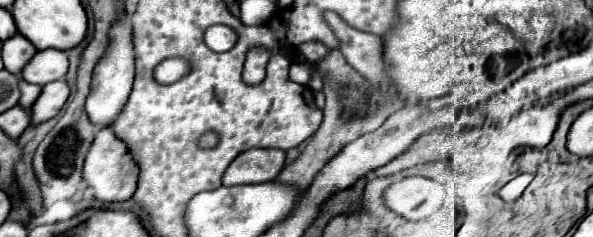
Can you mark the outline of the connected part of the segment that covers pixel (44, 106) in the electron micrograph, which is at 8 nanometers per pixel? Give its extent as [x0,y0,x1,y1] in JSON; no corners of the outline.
[32,79,70,123]

